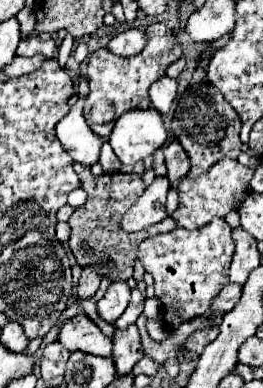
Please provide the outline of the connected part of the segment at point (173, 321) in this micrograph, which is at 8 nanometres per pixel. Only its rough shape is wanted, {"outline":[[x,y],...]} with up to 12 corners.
{"outline":[[223,218],[141,242],[171,330],[229,284]]}

